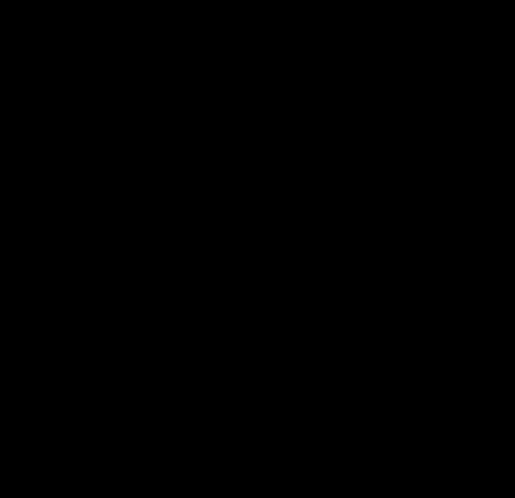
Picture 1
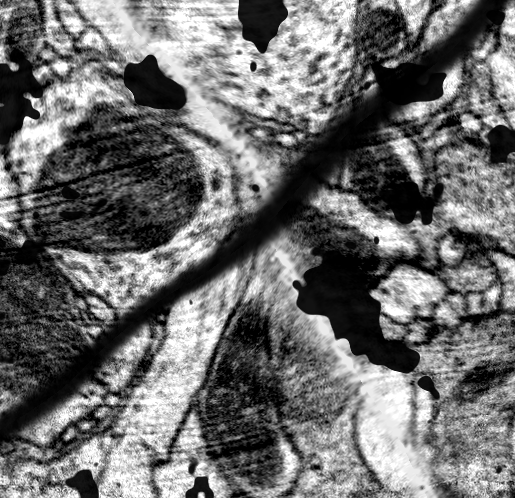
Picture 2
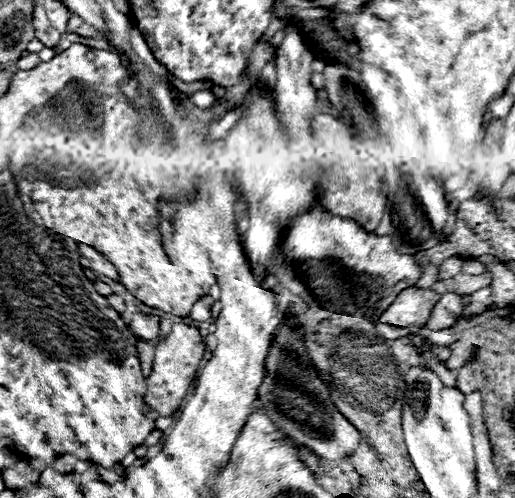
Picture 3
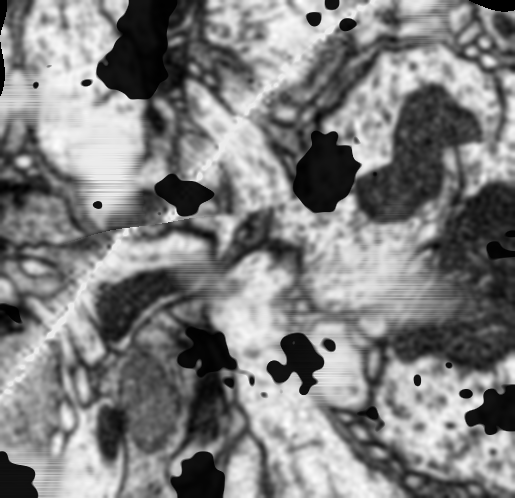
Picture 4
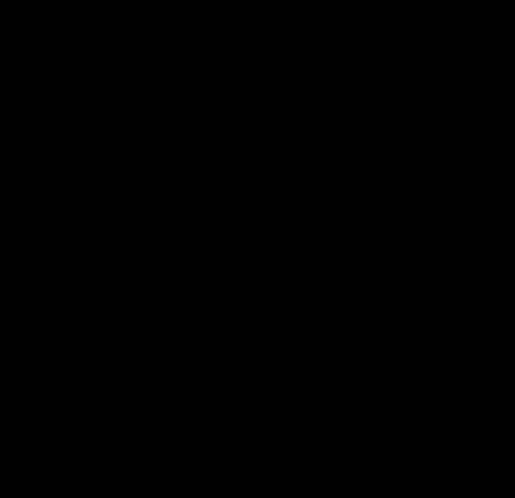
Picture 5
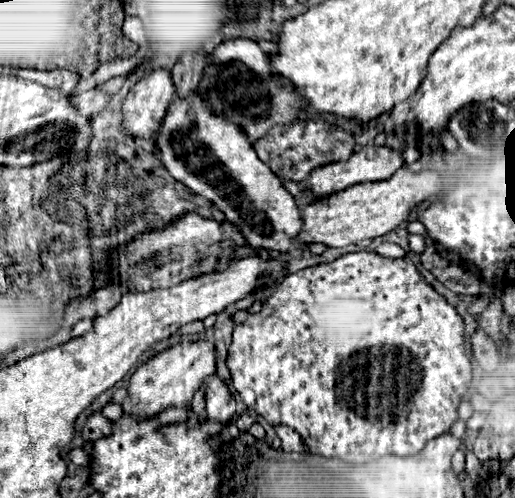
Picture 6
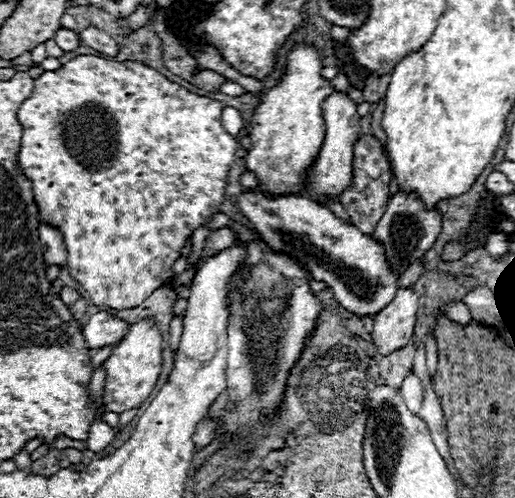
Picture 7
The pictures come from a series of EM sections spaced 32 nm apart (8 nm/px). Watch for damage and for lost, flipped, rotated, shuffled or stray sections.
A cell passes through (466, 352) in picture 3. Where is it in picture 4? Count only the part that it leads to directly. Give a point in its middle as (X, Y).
(81, 383)

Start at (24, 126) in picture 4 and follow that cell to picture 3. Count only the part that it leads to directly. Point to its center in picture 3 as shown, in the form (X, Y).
(512, 230)

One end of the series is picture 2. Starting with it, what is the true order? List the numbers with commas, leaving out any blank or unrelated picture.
2, 3, 4, 6, 7

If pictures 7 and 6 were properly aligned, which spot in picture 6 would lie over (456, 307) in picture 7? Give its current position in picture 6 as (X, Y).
(140, 29)

